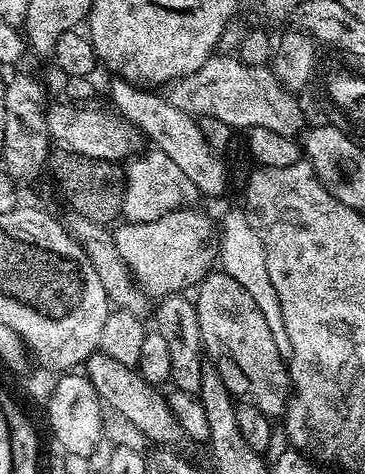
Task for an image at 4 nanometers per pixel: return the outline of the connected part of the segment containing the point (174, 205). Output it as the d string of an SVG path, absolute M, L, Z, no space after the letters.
M158 150L150 151L128 159L125 164L121 216L129 224L153 222L165 214L176 212L178 208L194 205L195 199L200 199L201 196L197 186L189 182L189 177L179 169L177 162L173 162L173 158L169 158L169 154Z

